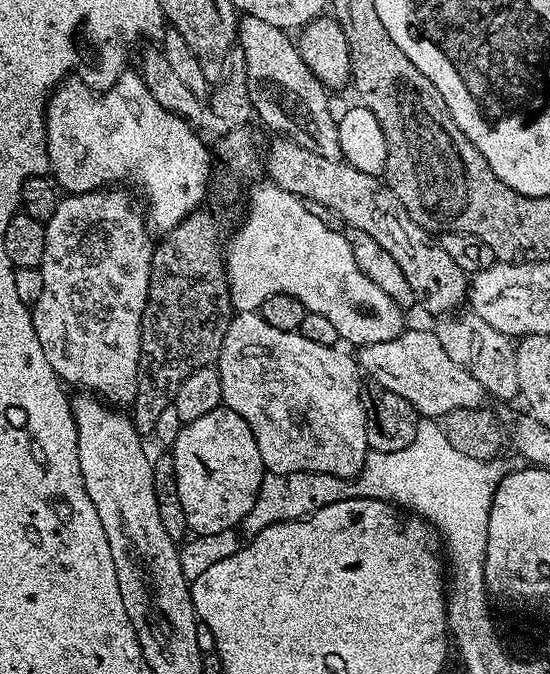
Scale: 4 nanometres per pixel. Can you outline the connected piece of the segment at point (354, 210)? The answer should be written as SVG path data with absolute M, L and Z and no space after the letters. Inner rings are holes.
M276 138L266 148L266 176L271 183L292 192L303 201L322 202L322 206L334 210L334 214L338 214L347 227L370 234L370 238L374 238L374 242L378 242L378 246L382 246L394 262L408 260L408 264L416 264L416 260L412 260L412 256L416 256L416 244L432 252L437 243L427 230L410 218L402 202L398 202L381 177L362 174L362 170L354 170L354 166L344 163L343 159L322 158L322 154L314 154L292 140ZM396 232L408 232L408 244L400 244L400 240L396 240Z

